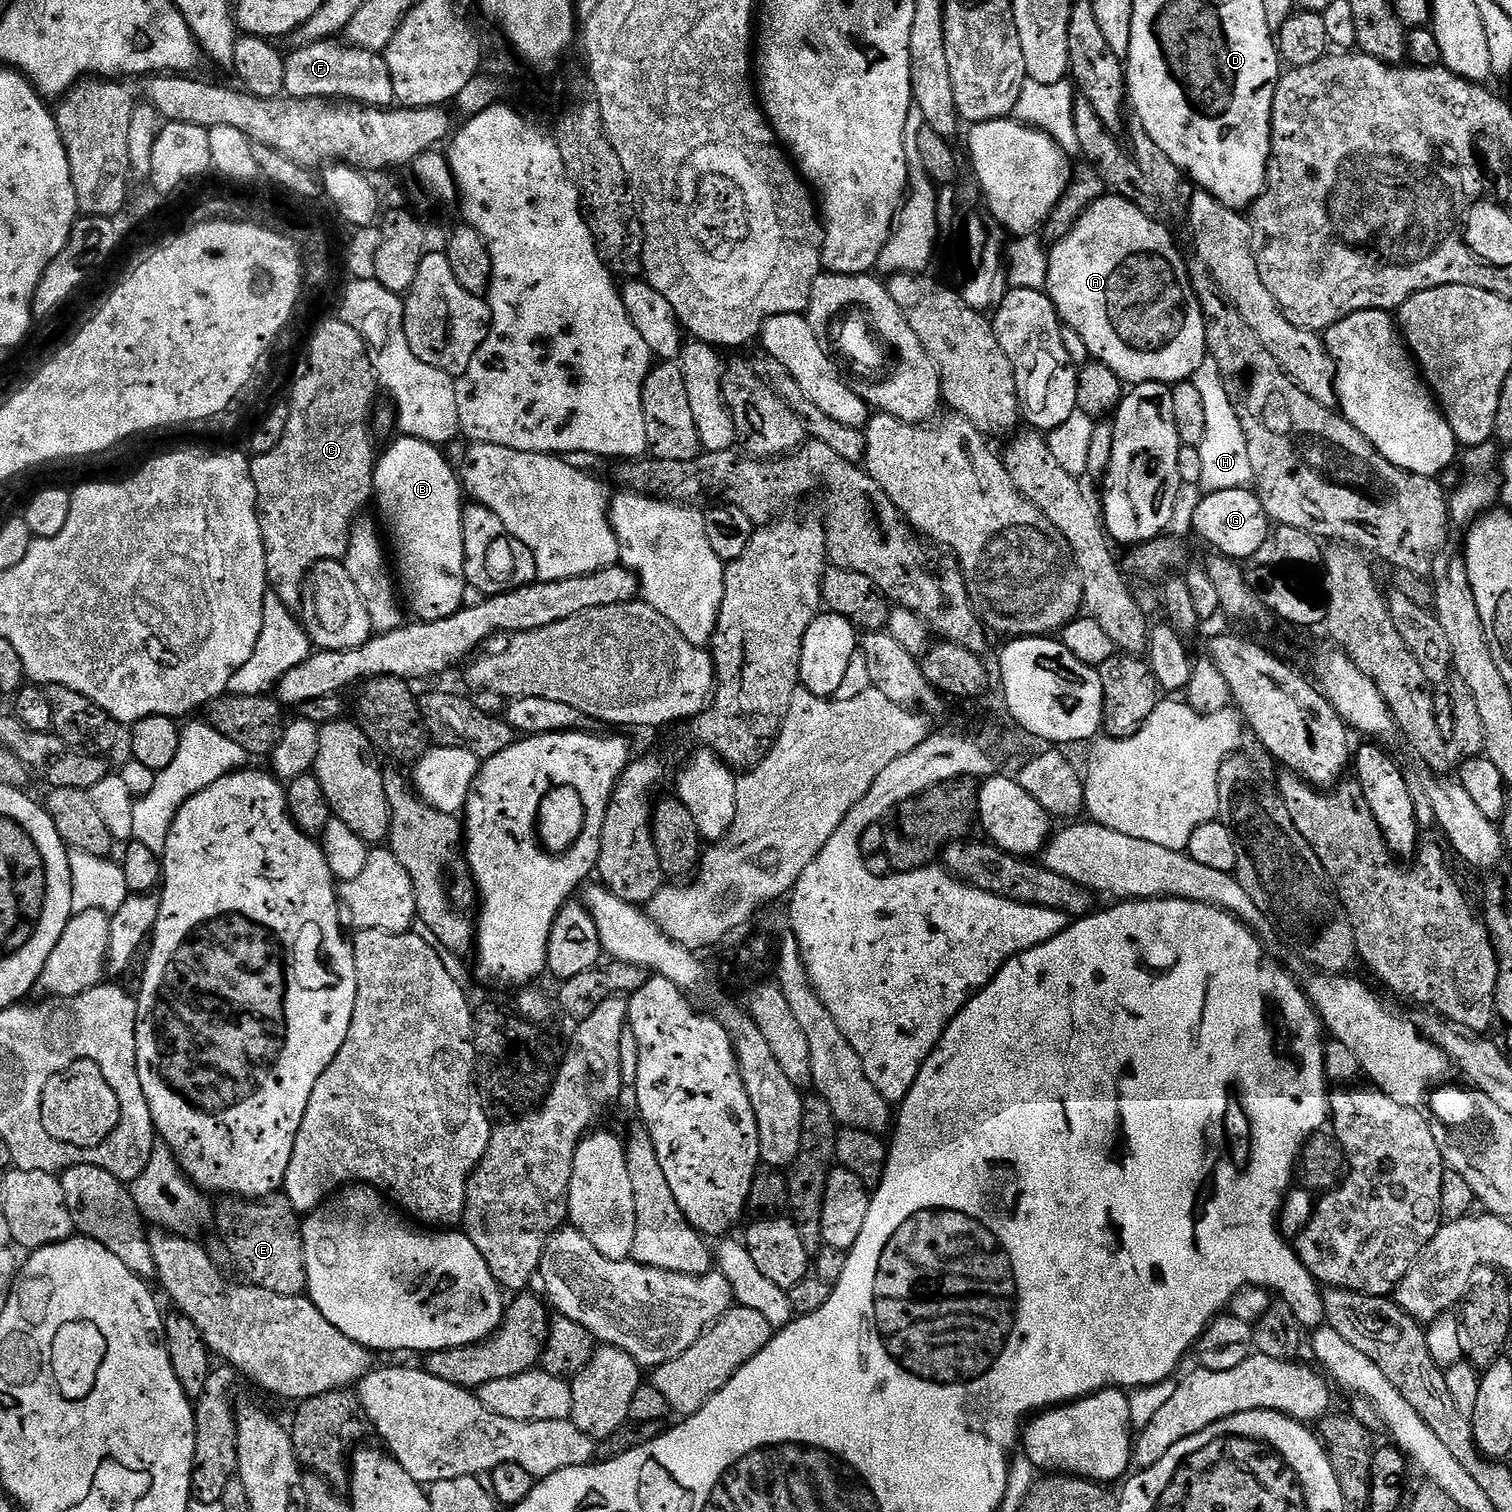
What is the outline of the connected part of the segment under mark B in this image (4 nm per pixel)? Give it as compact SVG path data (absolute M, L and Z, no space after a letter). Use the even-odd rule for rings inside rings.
M400 436L385 452L383 449L379 453L372 491L374 508L376 504L377 510L380 511L379 523L386 533L391 551L392 548L396 551L394 572L398 577L398 588L402 593L407 611L409 613L412 611L417 621L450 618L450 614L454 614L465 603L464 592L466 593L464 539L462 538L466 493L457 469L437 445L422 442L418 438Z

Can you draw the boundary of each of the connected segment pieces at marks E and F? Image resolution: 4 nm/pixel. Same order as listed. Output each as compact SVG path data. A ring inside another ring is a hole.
M277 1194L263 1198L224 1198L214 1208L214 1228L220 1231L234 1263L240 1267L245 1281L262 1290L270 1290L283 1296L305 1295L308 1286L306 1254L304 1253L304 1230L302 1216L294 1210L287 1196Z
M339 39L319 40L313 44L293 47L284 57L286 62L285 93L293 100L323 100L343 98L348 102L363 104L369 108L391 108L396 104L394 82L390 82L390 70L383 55L340 45Z

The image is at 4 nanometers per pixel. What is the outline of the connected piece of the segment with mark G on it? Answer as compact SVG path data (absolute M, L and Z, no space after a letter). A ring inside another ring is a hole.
M1251 487L1218 490L1200 496L1192 512L1196 532L1219 555L1230 560L1245 562L1263 550L1270 540L1270 521L1259 496ZM1269 528L1269 532L1268 532Z

